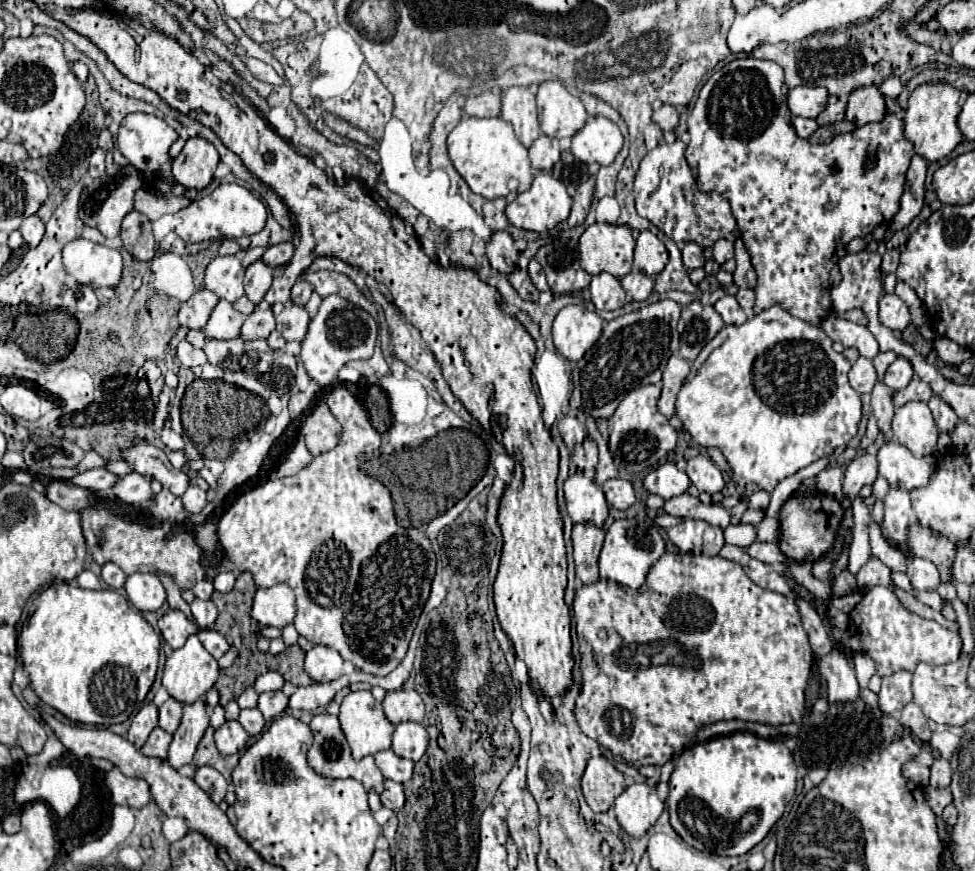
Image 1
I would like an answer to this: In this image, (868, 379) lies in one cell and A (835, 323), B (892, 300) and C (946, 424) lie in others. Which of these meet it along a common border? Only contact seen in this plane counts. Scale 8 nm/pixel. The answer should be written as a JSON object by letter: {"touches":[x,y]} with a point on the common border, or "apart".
{"A":{"touches":[866,357]},"B":"apart","C":"apart"}

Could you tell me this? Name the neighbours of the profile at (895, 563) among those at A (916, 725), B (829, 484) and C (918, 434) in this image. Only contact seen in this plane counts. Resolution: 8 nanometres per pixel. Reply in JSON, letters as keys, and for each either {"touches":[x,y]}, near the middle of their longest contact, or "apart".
{"A":"apart","B":"apart","C":"apart"}

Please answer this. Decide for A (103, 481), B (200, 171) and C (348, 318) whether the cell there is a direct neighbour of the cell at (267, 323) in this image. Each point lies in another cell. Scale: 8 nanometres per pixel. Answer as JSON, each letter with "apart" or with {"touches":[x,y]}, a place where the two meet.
{"A":"apart","B":"apart","C":"apart"}

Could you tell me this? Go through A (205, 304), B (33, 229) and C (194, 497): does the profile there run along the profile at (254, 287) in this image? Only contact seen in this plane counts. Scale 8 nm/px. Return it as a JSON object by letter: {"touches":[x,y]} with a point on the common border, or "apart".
{"A":"apart","B":"apart","C":"apart"}

